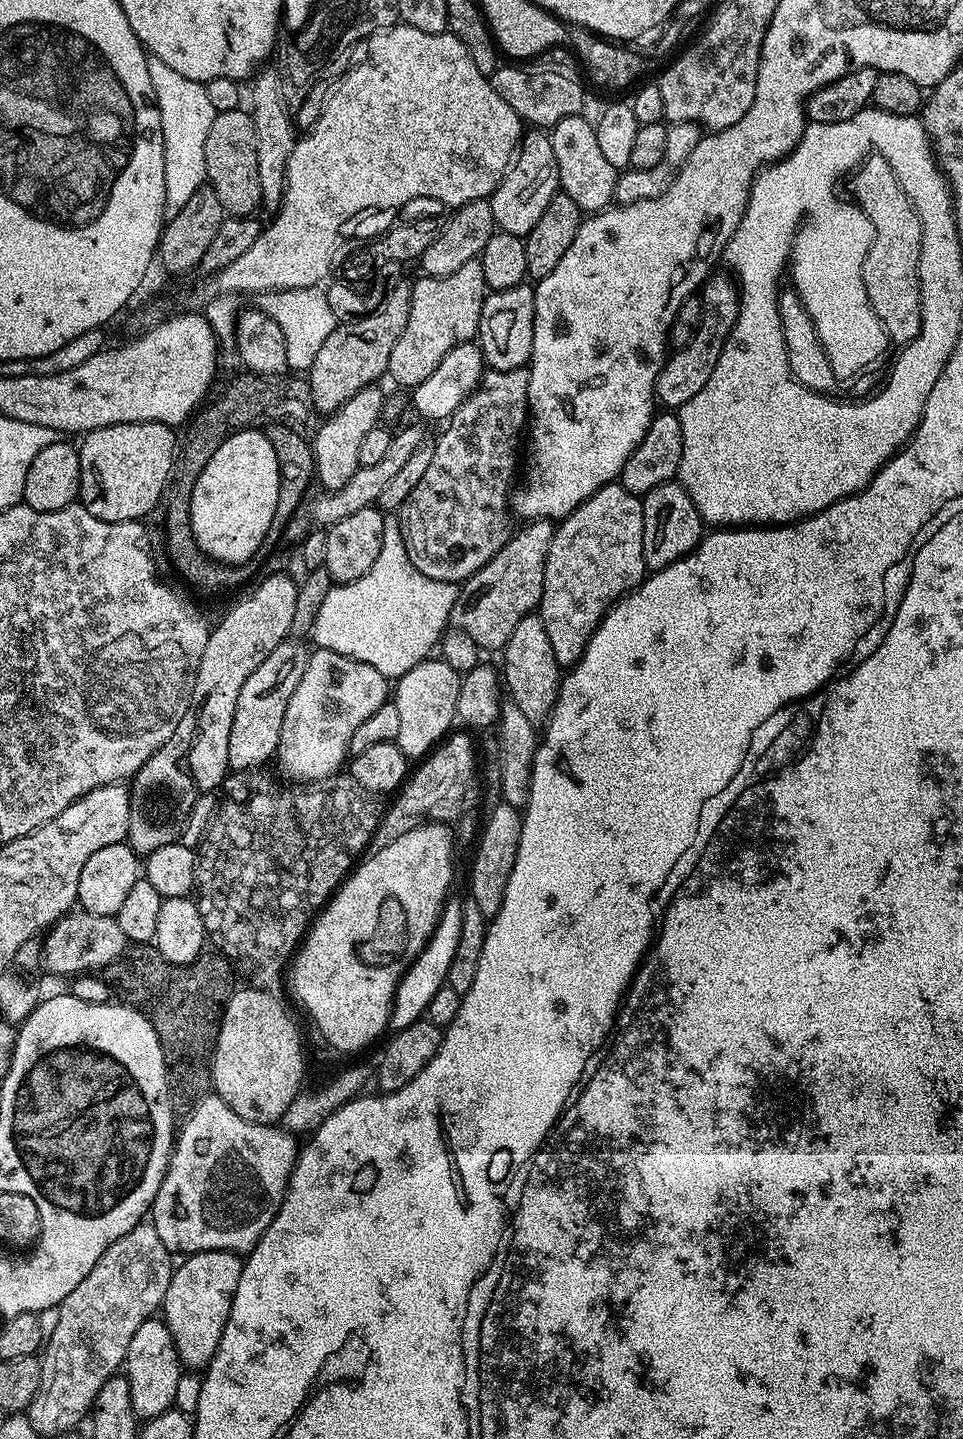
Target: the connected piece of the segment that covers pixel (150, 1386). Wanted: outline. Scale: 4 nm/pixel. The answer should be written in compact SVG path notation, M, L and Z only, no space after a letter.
M153 1318L138 1326L127 1351L124 1375L130 1382L131 1406L137 1419L157 1417L175 1405L178 1382L184 1375L184 1368L174 1346L173 1335L163 1319Z

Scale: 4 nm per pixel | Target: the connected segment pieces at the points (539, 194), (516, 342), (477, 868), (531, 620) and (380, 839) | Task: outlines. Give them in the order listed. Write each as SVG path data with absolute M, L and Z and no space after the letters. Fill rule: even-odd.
M544 130L525 131L512 163L490 197L497 229L515 236L527 236L530 230L534 230L538 218L542 218L550 198L559 191L558 158L554 158L551 135Z
M525 282L497 292L489 291L484 297L480 315L478 343L484 355L485 365L491 371L518 370L531 361L534 346L534 314L536 313L536 290Z
M503 802L491 805L488 817L484 820L484 829L480 832L480 841L476 844L476 857L472 860L472 873L468 876L470 899L478 906L485 918L491 918L502 910L502 898L506 898L506 886L510 870L518 858L518 842L522 838L521 809Z
M539 614L526 615L522 622L518 622L518 626L514 626L514 634L510 634L510 638L504 643L502 655L502 684L507 695L532 724L543 725L551 716L556 696L560 693L562 665L554 658L550 637L546 635L546 626L542 626Z
M449 735L443 743L433 748L427 756L423 757L421 764L424 765L417 772L415 769L411 773L410 779L395 797L397 800L386 808L380 817L380 822L376 826L376 831L372 833L370 841L373 849L386 846L394 838L406 834L420 824L452 822L452 819L459 814L460 803L468 792L468 783L471 782L472 771L476 768L476 752L472 749L470 737L456 735Z

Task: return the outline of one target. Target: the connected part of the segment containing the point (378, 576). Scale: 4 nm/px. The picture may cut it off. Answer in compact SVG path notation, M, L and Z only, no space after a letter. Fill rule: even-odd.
M392 514L385 519L382 550L378 550L378 559L374 566L370 566L370 570L366 570L362 578L349 584L335 585L329 590L318 610L318 618L314 618L310 640L316 643L317 649L325 648L334 654L342 654L374 666L378 674L395 682L402 674L414 670L414 666L429 659L437 651L440 637L449 627L457 591L457 585L426 578L422 570L415 568L410 562L410 554L406 554L406 542L400 533L399 515Z

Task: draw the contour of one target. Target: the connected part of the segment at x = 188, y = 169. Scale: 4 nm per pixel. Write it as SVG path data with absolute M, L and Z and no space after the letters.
M149 55L150 86L154 86L154 98L160 111L162 138L164 139L164 161L166 162L166 202L165 217L172 217L186 206L186 201L194 190L205 187L206 170L206 134L214 123L216 111L210 106L210 97L206 95L204 84L194 78L178 74L162 62L162 58Z

